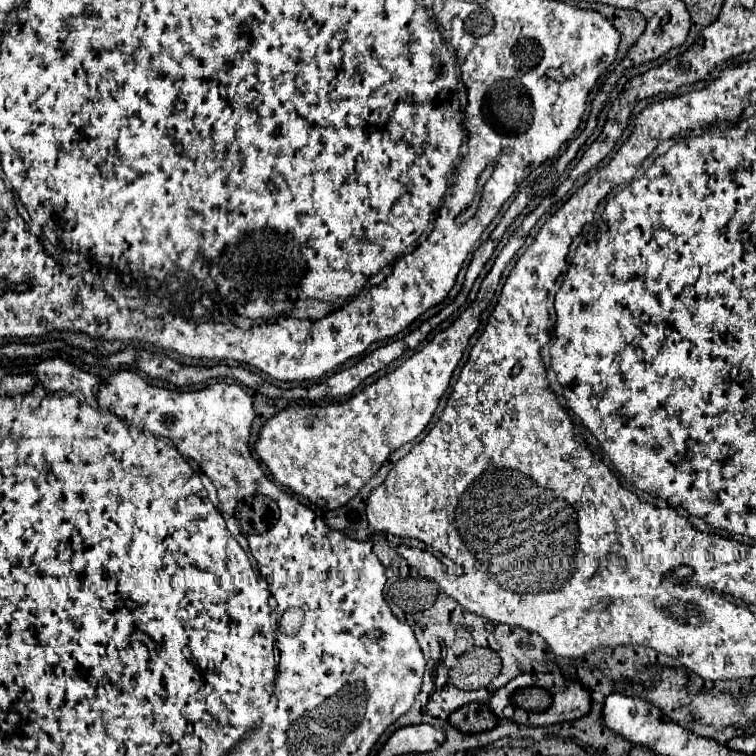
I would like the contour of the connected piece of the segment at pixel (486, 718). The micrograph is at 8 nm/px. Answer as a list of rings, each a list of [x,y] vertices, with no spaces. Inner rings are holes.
[[[474,702],[474,704],[466,704],[460,710],[456,710],[450,716],[450,724],[458,728],[460,732],[474,734],[474,732],[494,728],[498,724],[498,718],[494,716],[494,712],[488,708],[486,702]]]

